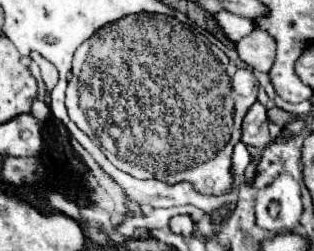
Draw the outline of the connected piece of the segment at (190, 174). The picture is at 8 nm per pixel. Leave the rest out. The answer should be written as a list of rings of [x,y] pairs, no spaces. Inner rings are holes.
[[[121,18],[91,36],[91,50],[83,62],[79,86],[77,80],[69,78],[65,106],[79,130],[87,136],[93,130],[93,142],[119,170],[135,178],[155,178],[169,184],[191,182],[201,194],[223,194],[233,182],[231,156],[235,144],[241,140],[241,120],[255,102],[253,94],[245,98],[233,90],[231,78],[235,70],[223,50],[213,46],[207,38],[197,36],[179,20]],[[75,86],[79,104],[73,94]]]

